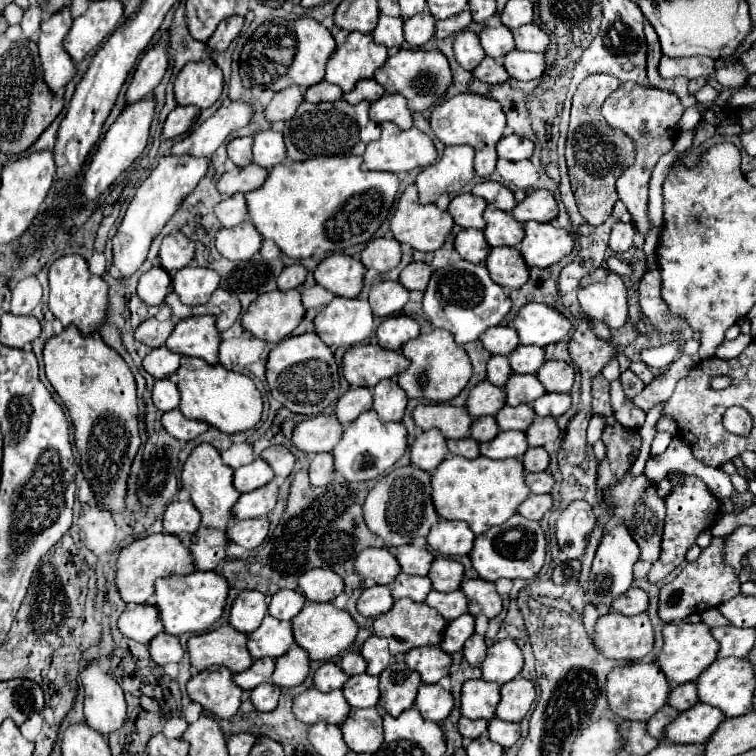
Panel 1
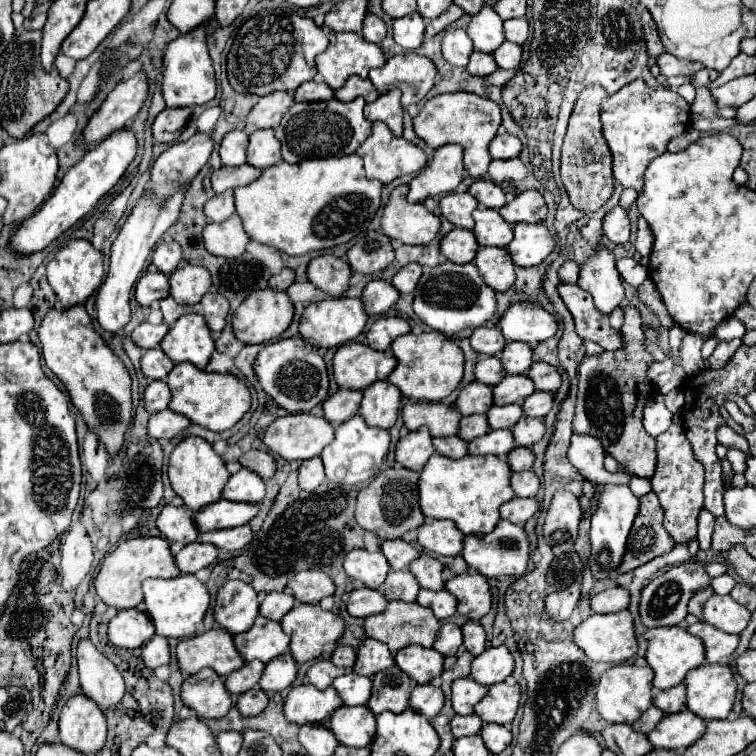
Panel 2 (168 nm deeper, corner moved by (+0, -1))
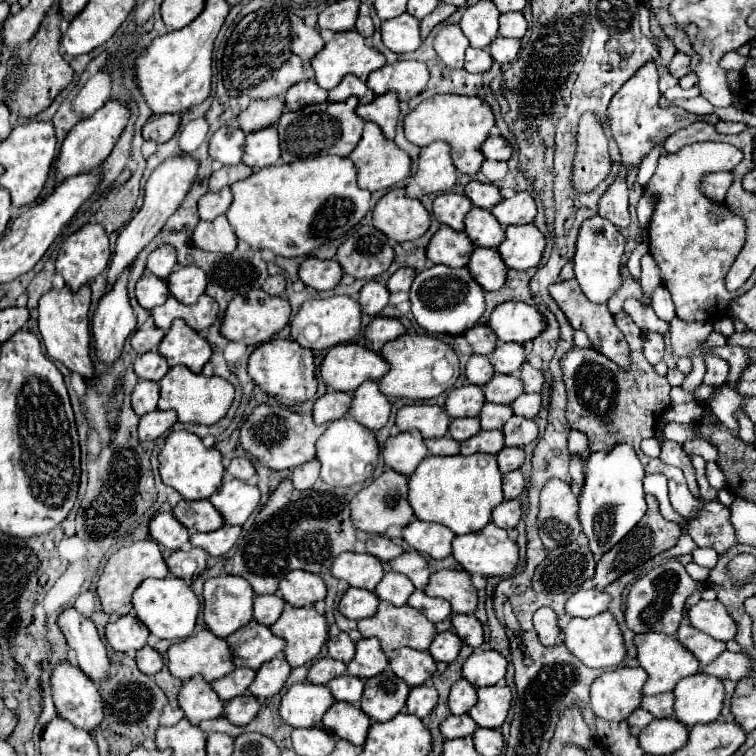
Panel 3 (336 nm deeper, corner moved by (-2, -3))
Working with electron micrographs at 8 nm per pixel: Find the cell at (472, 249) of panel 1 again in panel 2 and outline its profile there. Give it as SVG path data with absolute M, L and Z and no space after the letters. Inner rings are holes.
M454 228L440 242L442 254L456 264L472 262L476 258L478 248L480 244L476 242L476 236L472 234L472 230L464 230L464 228Z

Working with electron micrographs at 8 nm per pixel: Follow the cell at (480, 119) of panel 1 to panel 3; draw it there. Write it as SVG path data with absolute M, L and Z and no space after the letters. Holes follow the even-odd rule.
M432 96L420 102L406 118L404 118L404 134L416 146L426 146L434 140L442 140L450 144L450 154L454 166L462 174L476 174L484 156L480 152L480 144L488 138L490 128L494 126L494 114L486 102L476 96Z

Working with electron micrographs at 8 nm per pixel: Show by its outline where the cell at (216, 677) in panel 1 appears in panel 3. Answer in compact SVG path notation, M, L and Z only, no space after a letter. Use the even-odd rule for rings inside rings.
M194 676L182 684L182 690L178 694L178 704L192 724L218 718L224 710L224 702L216 696L210 684L202 680L202 676Z

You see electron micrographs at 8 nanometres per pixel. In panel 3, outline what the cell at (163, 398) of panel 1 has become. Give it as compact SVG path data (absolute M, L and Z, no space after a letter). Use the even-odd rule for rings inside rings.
M140 380L132 392L132 410L142 416L146 412L152 412L156 408L158 402L158 394L160 394L160 386L158 382L146 382Z

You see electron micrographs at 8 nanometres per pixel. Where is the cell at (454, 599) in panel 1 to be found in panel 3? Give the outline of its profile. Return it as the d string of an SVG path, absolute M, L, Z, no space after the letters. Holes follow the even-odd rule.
M416 590L416 592L410 596L408 604L410 604L412 608L418 608L418 610L420 610L428 620L432 620L434 624L440 622L440 620L444 620L444 618L448 618L448 616L452 614L452 608L450 608L450 604L448 604L446 600L442 600L442 598L430 598L430 596L426 596L422 590Z

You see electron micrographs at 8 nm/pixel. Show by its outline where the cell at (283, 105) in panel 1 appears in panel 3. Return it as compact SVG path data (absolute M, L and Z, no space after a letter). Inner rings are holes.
M268 98L268 100L252 100L248 108L244 108L238 116L238 126L244 134L274 126L284 112L284 98Z

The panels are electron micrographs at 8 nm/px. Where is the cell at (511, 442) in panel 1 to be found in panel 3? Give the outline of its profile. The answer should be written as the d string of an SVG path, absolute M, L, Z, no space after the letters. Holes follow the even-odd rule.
M480 430L478 436L472 436L464 442L460 442L460 454L476 454L476 452L486 452L486 454L498 454L504 446L504 436L500 430L490 430L484 432Z

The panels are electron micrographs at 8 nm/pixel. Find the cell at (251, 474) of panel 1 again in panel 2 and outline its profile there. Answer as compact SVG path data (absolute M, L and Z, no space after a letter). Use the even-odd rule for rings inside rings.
M240 470L236 474L230 476L228 484L224 486L222 498L232 500L232 502L262 502L266 494L266 486L264 480L256 474L252 474L252 470Z

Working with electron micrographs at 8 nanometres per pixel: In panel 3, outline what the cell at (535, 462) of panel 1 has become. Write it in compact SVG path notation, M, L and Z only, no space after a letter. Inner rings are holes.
M502 448L498 454L496 454L496 460L498 460L498 468L500 472L512 472L512 470L518 470L524 462L524 452L522 448Z

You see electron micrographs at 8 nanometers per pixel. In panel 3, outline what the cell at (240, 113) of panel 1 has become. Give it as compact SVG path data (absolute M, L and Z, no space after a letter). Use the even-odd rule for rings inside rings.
M174 156L166 162L162 162L148 178L146 182L146 190L144 190L144 204L142 208L136 212L136 216L122 228L118 240L116 240L116 246L114 246L114 256L112 256L112 262L110 262L110 268L108 268L108 288L114 286L114 282L118 280L118 276L130 268L138 256L138 252L162 230L162 226L166 224L166 220L178 210L178 206L182 204L186 192L190 190L194 178L196 178L196 172L198 172L198 162L192 160L190 156Z

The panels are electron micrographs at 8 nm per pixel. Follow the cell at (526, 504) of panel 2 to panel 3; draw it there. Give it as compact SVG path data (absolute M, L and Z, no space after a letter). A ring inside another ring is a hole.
M504 500L492 512L492 522L504 530L516 528L518 520L522 518L522 504L520 500Z

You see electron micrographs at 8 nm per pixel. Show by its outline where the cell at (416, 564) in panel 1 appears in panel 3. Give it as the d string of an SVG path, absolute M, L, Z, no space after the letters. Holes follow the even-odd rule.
M372 536L366 540L366 552L374 554L376 558L380 558L382 562L388 562L396 556L400 556L404 550L400 546L396 546L390 538L386 536Z

